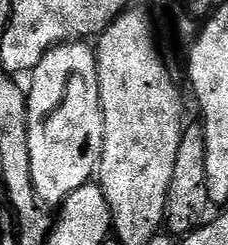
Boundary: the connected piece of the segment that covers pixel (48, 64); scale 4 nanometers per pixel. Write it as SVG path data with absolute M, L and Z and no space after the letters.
M72 41L70 43L61 43L53 50L47 51L45 57L41 57L35 70L30 72L31 88L26 88L27 97L27 136L29 137L29 161L31 162L31 176L33 177L33 189L37 193L40 204L43 205L61 205L75 192L81 189L81 185L92 182L96 174L99 158L103 156L103 110L99 107L99 61L97 51L94 46L86 47L88 44L83 41Z

